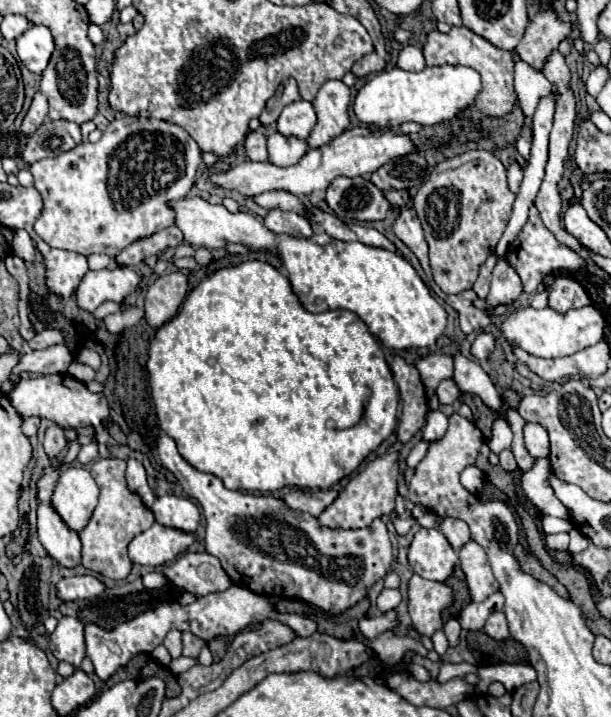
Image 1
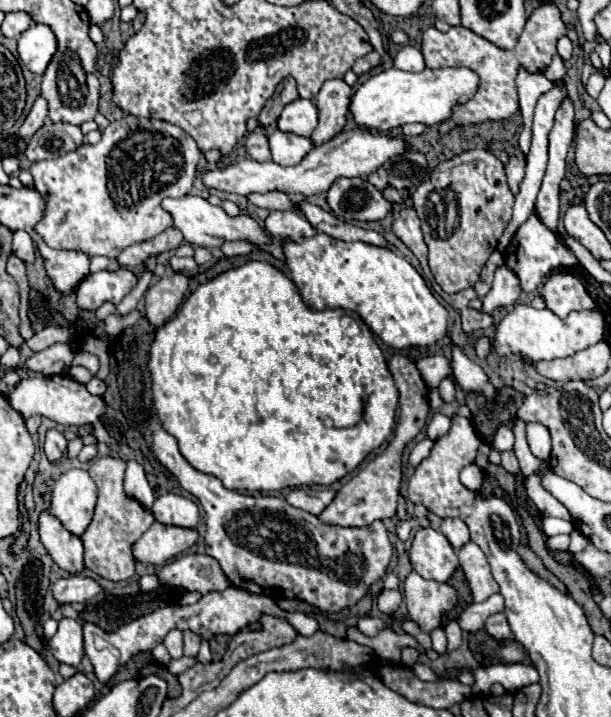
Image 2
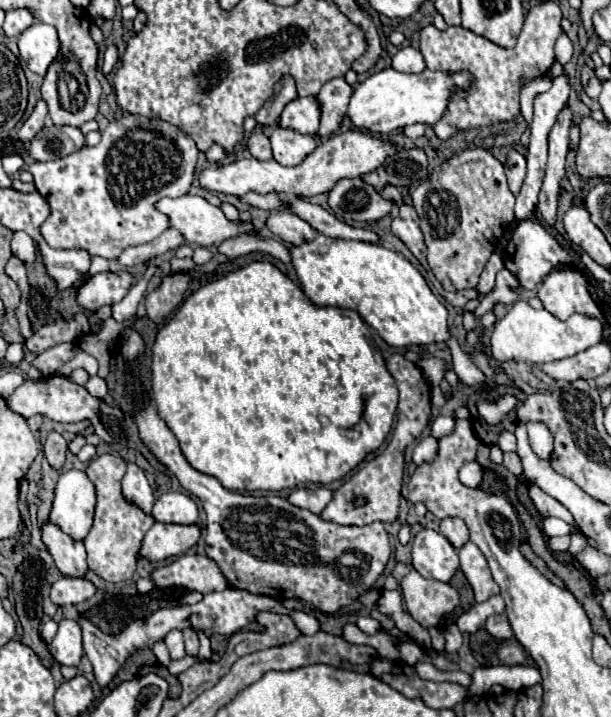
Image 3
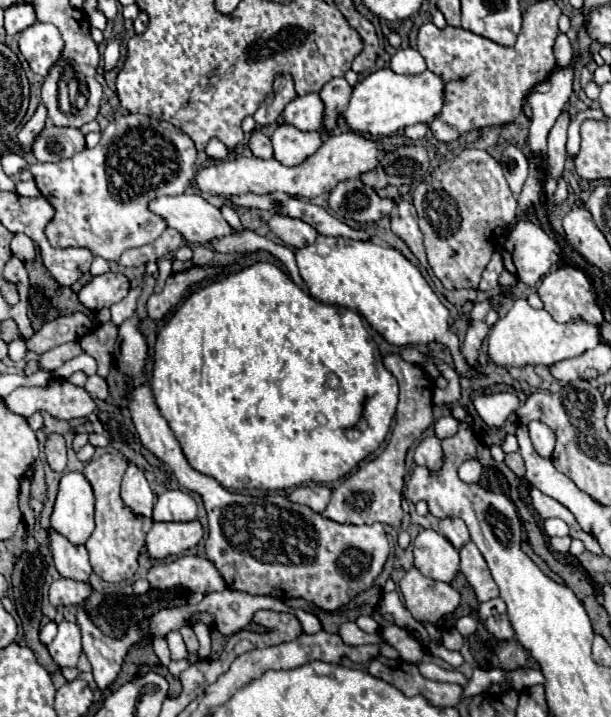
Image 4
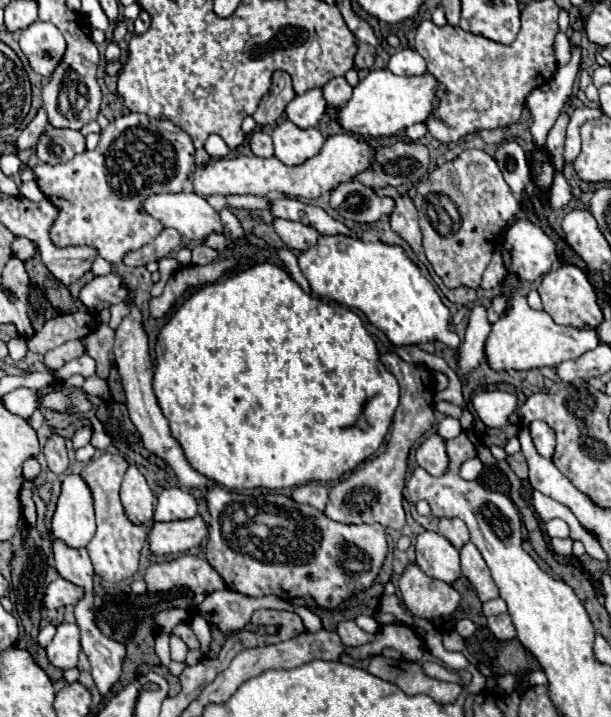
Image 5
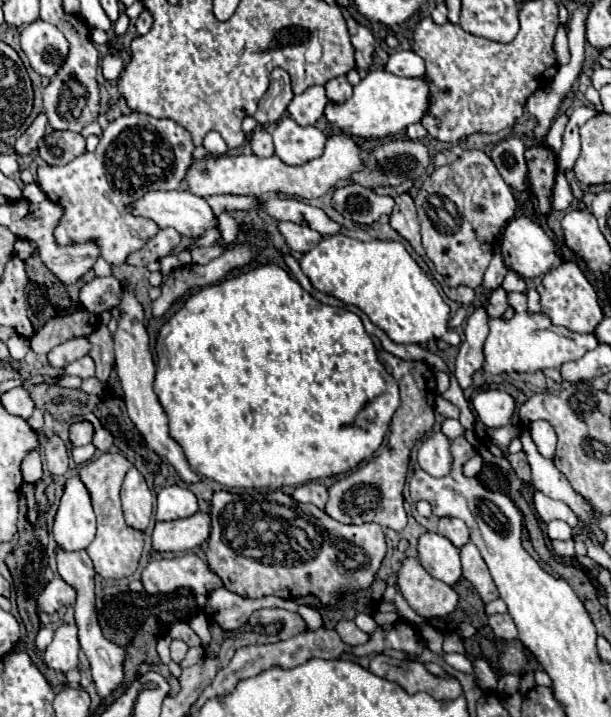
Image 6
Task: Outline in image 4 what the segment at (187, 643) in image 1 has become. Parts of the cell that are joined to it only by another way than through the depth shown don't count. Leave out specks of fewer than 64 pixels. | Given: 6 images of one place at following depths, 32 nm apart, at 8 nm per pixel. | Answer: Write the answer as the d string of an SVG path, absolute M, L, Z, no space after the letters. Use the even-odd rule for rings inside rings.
M184 626L184 628L180 628L180 634L182 634L184 642L186 642L188 652L190 652L190 654L196 654L196 652L198 652L198 638L196 638L194 630L192 630L190 626Z

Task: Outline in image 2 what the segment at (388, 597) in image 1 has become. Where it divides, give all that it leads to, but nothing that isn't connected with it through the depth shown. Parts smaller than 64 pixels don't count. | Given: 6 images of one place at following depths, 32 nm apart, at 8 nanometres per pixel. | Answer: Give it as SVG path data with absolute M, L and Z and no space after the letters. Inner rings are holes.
M382 590L380 596L378 596L378 610L382 614L394 614L400 606L400 592L398 590Z

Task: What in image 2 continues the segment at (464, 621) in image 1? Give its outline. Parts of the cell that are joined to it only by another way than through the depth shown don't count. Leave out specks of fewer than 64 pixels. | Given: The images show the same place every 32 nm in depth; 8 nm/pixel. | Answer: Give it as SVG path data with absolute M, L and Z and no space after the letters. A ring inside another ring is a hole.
M492 594L488 600L480 604L470 604L464 608L464 612L458 618L458 624L466 632L478 632L484 628L484 622L488 616L504 610L504 598L500 594Z

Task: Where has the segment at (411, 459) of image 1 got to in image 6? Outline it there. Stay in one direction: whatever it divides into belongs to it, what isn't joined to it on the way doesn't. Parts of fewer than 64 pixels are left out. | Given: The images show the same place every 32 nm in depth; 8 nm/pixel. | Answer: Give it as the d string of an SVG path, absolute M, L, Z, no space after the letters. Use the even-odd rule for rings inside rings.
M442 432L428 436L418 450L418 464L430 476L446 476L452 466L450 440Z

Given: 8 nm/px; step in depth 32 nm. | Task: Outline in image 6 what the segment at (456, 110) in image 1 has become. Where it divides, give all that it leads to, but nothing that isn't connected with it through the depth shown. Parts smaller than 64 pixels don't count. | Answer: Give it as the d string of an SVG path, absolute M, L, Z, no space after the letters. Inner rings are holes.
M372 70L360 84L354 86L354 96L344 104L328 104L326 118L348 136L386 138L420 122L430 106L428 78L400 78L386 70Z

